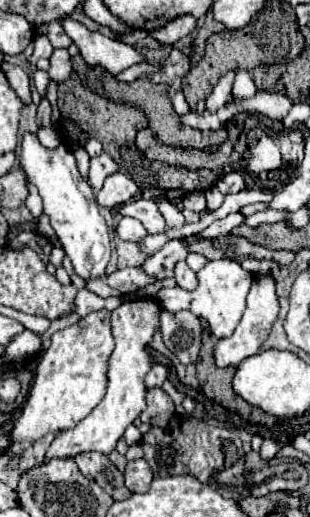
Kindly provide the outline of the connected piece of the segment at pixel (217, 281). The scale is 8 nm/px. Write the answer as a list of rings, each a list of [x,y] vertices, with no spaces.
[[[219,259],[209,261],[199,271],[199,285],[195,291],[185,291],[181,287],[173,289],[161,289],[157,293],[157,303],[167,311],[181,311],[187,309],[195,313],[199,319],[205,319],[211,325],[211,333],[215,337],[229,337],[233,335],[243,311],[245,311],[245,297],[249,293],[249,287],[253,283],[253,275],[245,269],[241,269],[239,263],[231,259]]]

